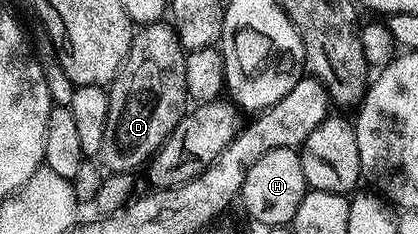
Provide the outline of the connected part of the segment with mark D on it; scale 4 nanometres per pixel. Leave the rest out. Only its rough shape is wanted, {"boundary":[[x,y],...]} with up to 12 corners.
{"boundary":[[168,20],[134,32],[107,89],[100,164],[142,168],[187,112]]}

